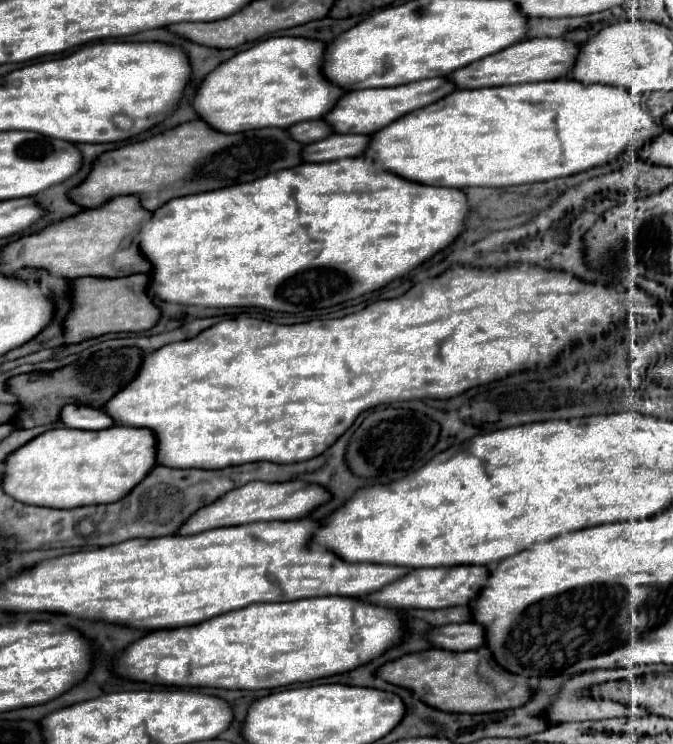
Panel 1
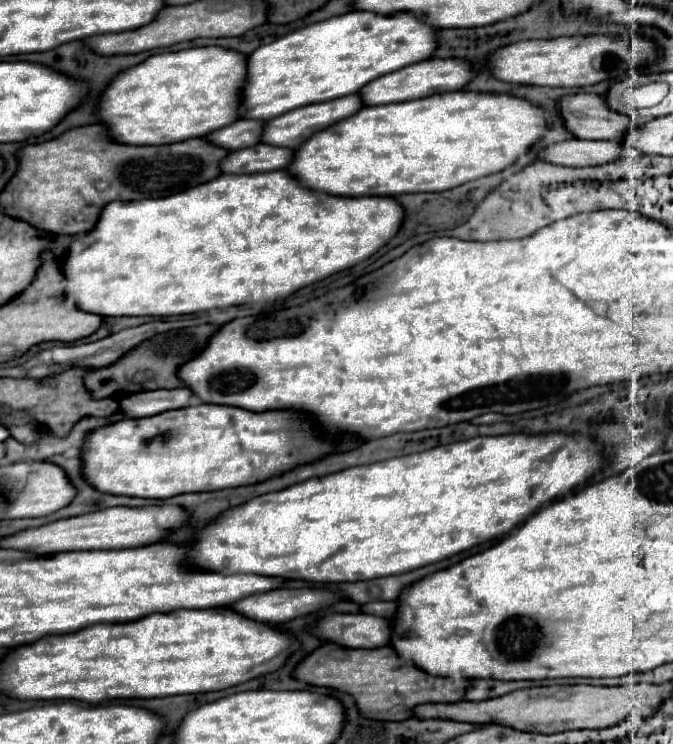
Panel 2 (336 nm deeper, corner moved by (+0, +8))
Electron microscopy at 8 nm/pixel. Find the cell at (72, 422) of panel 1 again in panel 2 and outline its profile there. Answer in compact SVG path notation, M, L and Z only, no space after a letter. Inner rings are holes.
M172 388L172 390L152 390L152 392L136 392L120 400L120 412L128 418L144 418L154 416L166 410L184 408L192 402L192 392L188 388Z

